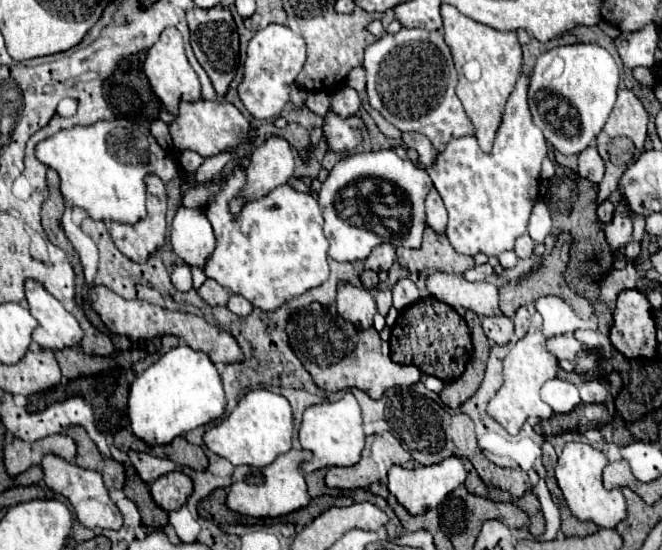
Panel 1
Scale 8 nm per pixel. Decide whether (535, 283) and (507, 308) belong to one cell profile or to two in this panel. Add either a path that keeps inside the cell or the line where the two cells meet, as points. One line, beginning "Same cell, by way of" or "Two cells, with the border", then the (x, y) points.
Same cell, by way of (518, 293)

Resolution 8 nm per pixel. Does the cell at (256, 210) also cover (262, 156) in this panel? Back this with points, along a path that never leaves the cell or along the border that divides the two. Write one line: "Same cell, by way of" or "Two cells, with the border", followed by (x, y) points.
Two cells, with the border (229, 205), (230, 212), (234, 216), (239, 216), (239, 213), (241, 213), (247, 203), (263, 199), (273, 189), (287, 183)

